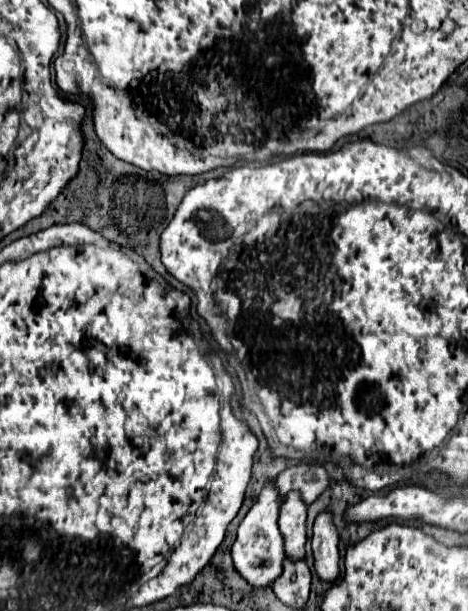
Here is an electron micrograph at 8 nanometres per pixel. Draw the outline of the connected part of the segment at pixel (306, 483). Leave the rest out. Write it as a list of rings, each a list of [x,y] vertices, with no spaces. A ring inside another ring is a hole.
[[[295,465],[285,469],[279,477],[277,477],[277,495],[279,501],[283,503],[289,491],[297,491],[301,495],[301,501],[305,501],[307,505],[313,503],[319,493],[323,493],[327,489],[329,477],[327,471],[321,465]]]

